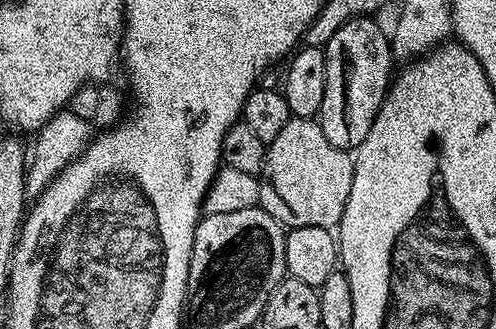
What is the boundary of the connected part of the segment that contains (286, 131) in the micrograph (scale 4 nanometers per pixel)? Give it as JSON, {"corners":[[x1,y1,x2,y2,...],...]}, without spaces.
{"corners":[[293,117,275,135,275,139,265,150,265,165,259,174,261,185,260,208,281,222,289,229,299,227,323,227,332,230,340,226,341,216,347,207,347,199,351,195,353,182,353,157,346,150,327,143,327,135,323,135,320,124,307,117]]}

